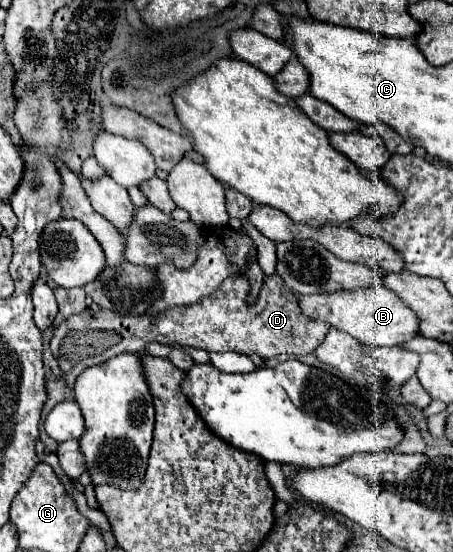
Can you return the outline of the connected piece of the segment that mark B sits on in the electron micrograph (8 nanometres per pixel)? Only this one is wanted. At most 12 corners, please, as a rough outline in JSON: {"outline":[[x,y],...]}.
{"outline":[[385,287],[299,295],[309,317],[371,347],[419,335]]}

